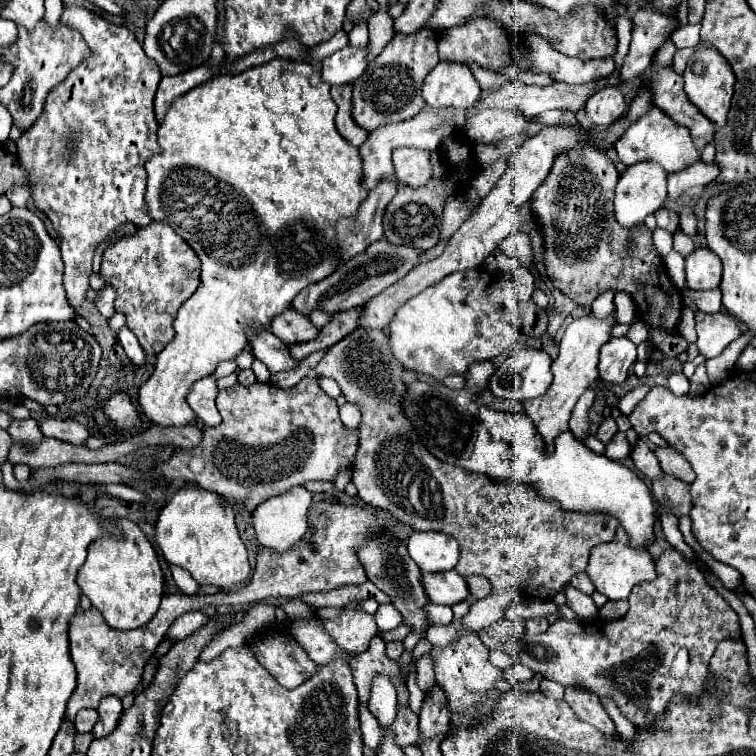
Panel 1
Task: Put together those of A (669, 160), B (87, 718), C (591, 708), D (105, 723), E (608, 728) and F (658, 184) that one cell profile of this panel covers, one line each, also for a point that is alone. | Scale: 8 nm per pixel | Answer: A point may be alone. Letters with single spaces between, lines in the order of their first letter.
A
B
C E
D
F

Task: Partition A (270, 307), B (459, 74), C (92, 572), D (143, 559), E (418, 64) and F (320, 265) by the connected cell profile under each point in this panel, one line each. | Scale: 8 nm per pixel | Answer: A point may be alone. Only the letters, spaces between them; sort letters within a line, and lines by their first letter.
A F
B
C D
E

